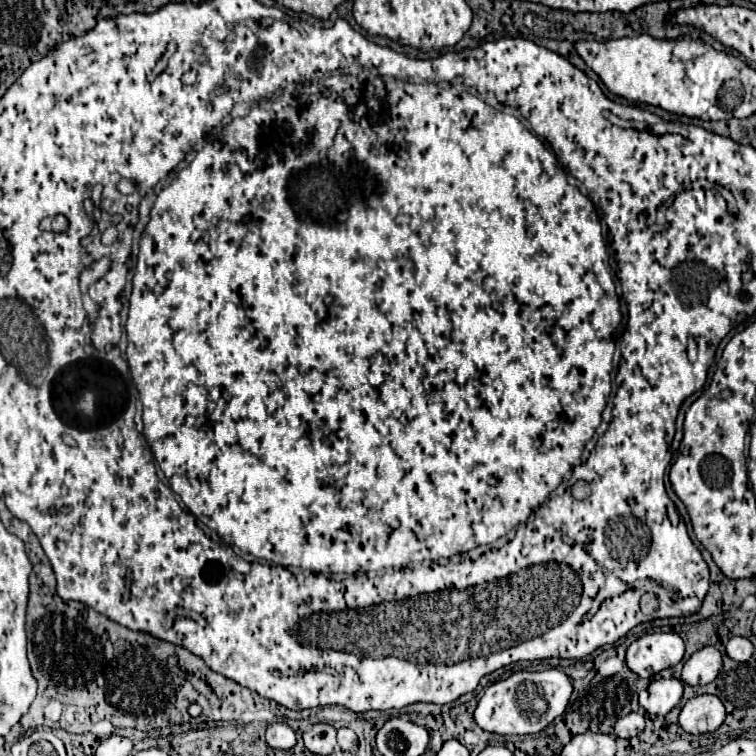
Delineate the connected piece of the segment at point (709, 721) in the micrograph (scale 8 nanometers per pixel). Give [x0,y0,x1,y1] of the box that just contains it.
[679,695,725,735]

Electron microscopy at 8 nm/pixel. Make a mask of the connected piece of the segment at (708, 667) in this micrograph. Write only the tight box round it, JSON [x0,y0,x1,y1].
[681,647,721,685]

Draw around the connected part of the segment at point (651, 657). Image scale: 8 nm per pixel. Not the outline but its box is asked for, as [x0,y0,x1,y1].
[627,633,685,673]

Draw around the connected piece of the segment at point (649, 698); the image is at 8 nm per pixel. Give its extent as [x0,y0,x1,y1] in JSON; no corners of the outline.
[639,679,683,715]

